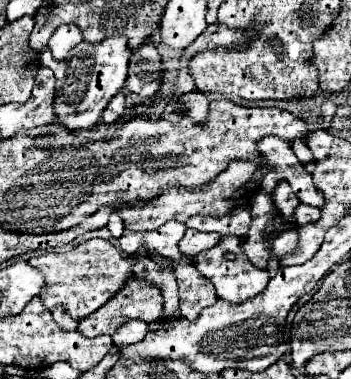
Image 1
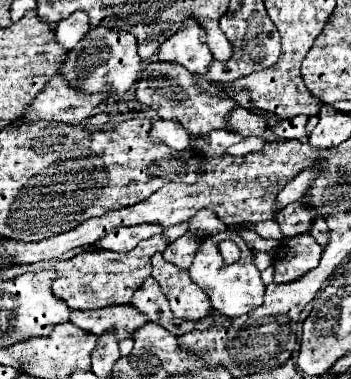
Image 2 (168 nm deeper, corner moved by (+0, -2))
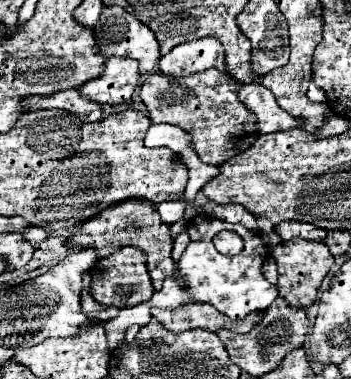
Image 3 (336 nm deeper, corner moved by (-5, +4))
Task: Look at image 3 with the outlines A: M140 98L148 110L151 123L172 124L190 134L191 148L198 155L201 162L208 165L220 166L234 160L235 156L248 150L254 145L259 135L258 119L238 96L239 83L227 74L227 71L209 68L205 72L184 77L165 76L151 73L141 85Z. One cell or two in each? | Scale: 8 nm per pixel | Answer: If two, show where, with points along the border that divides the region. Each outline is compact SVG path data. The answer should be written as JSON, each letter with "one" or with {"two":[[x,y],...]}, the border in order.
{"A":"one"}

